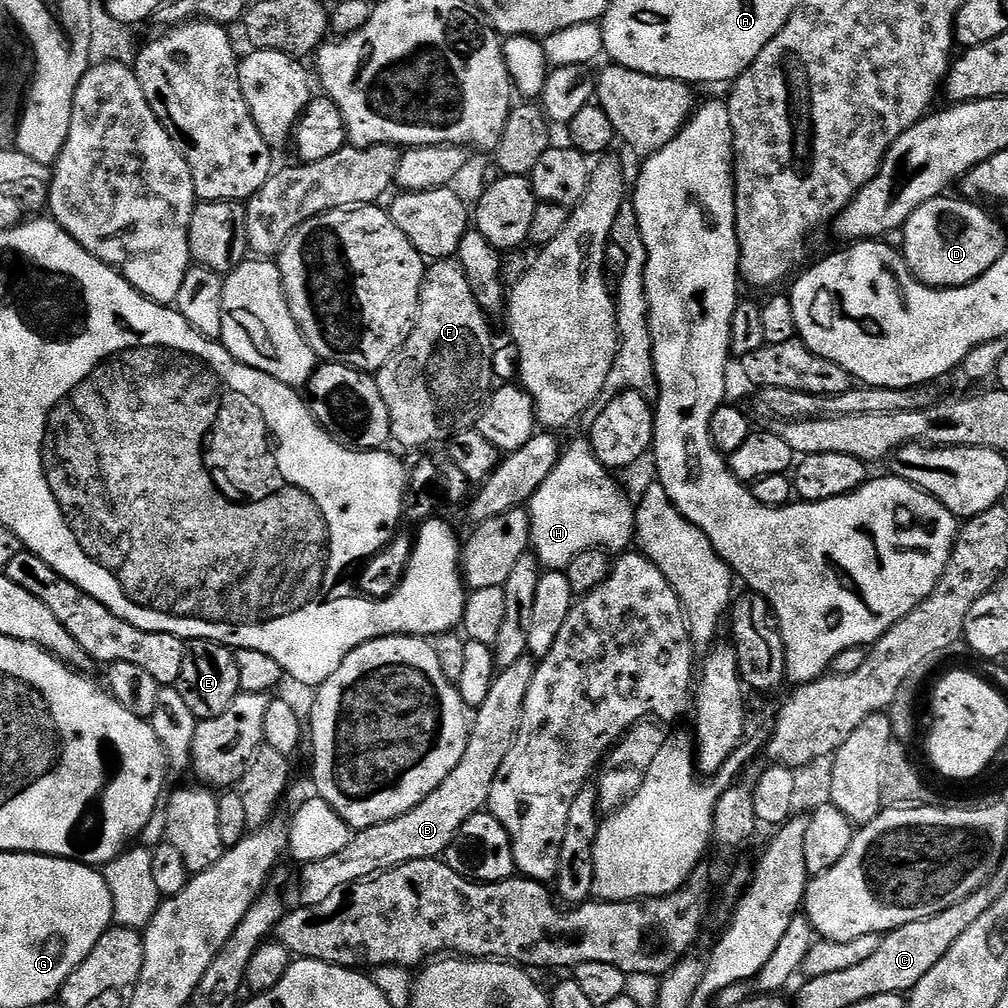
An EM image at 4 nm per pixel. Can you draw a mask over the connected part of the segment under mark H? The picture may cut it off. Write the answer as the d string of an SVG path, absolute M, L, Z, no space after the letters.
M587 439L576 440L572 446L563 451L559 463L556 464L554 470L550 472L550 478L546 478L546 482L542 482L542 486L538 486L538 490L533 494L531 500L528 501L526 507L528 509L528 517L530 518L530 530L532 531L532 542L530 545L531 551L534 553L541 565L548 570L566 570L574 558L583 551L590 551L594 549L605 549L612 554L620 554L625 550L633 547L636 538L636 509L633 501L628 501L626 493L620 489L620 484L615 480L613 473L602 466L602 462L598 462L598 458L594 454L591 443Z

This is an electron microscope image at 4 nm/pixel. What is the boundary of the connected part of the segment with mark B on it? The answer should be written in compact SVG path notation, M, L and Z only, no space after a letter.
M529 655L518 658L514 666L499 669L490 686L490 694L486 694L486 702L475 709L474 723L468 729L468 745L466 754L462 754L462 762L454 766L451 774L421 804L406 814L369 828L361 828L343 850L338 850L338 854L330 854L330 858L303 865L299 869L299 903L318 906L318 902L330 898L334 890L358 880L367 880L406 862L443 857L444 851L450 842L454 842L458 830L462 830L468 819L487 809L494 778L498 778L498 770L502 770L502 762L506 762L506 754L510 754L520 732L526 690L530 690L535 673L536 664Z

